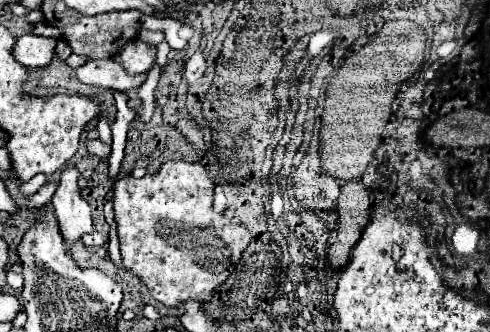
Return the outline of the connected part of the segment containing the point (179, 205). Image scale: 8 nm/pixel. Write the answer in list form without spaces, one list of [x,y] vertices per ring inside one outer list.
[[[182,160],[166,162],[158,174],[146,174],[144,178],[124,176],[114,186],[114,214],[122,262],[148,286],[150,296],[164,306],[180,306],[188,300],[210,300],[212,294],[228,280],[234,264],[254,240],[250,230],[234,224],[224,212],[214,210],[214,188],[216,184],[206,174],[202,164],[188,164]]]

